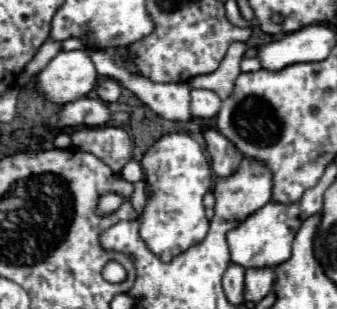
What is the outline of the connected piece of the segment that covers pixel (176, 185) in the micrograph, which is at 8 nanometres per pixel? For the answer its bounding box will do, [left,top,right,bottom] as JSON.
[138,132,212,262]

